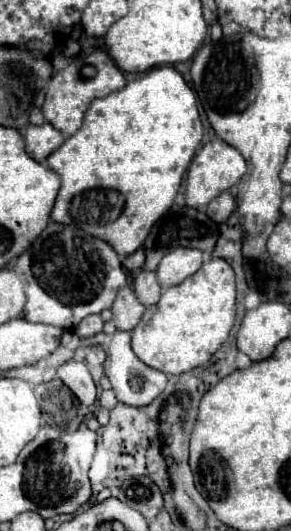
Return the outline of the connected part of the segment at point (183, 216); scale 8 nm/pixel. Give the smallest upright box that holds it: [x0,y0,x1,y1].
[143,206,217,270]

